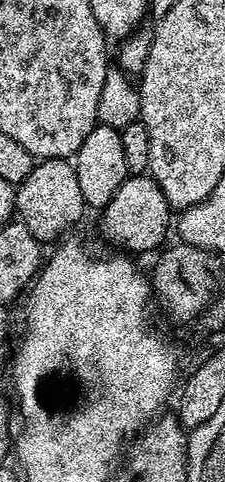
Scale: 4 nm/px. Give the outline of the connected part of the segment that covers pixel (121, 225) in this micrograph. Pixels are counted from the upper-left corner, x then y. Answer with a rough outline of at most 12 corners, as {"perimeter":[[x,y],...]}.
{"perimeter":[[132,174],[102,209],[116,250],[155,253],[170,209],[158,182]]}

